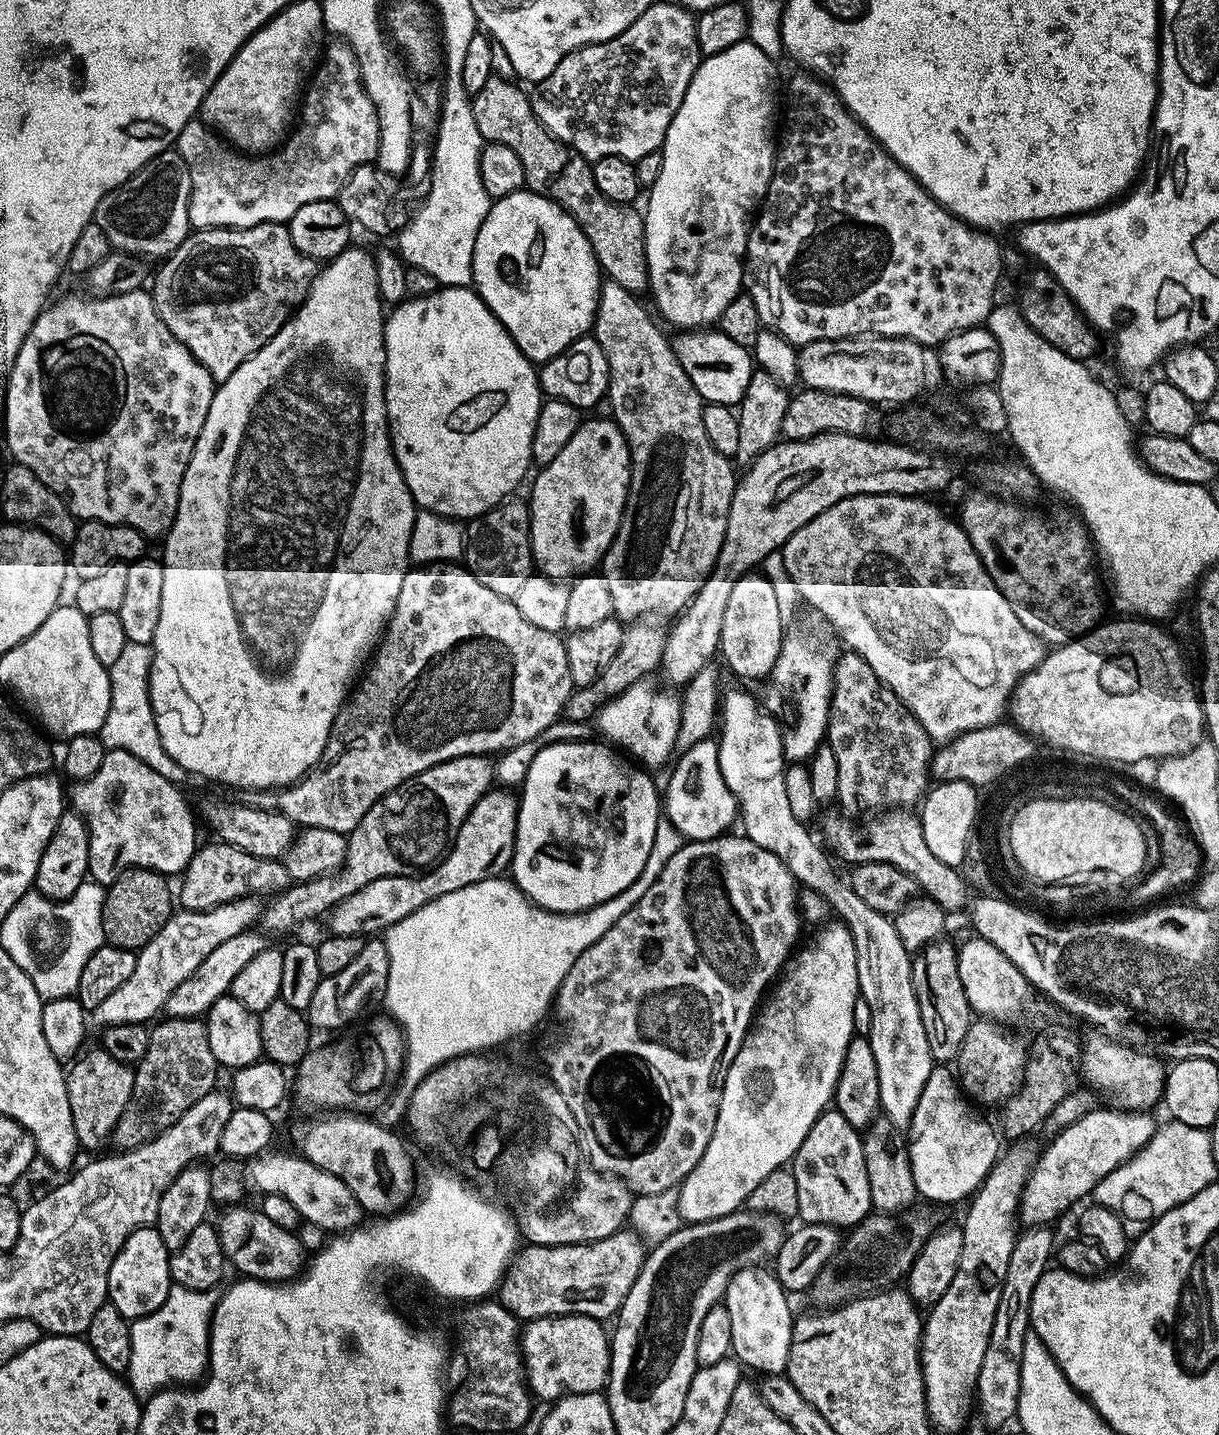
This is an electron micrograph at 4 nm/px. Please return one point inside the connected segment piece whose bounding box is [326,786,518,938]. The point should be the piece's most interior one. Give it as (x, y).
(483, 848)

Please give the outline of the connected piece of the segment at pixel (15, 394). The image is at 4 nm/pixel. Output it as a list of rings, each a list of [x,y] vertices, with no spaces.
[[[137,290],[118,294],[117,296],[64,296],[60,301],[49,303],[40,317],[32,323],[22,346],[18,350],[16,360],[8,371],[8,386],[3,389],[4,396],[4,440],[12,451],[11,459],[17,464],[27,466],[50,486],[66,502],[77,521],[100,520],[103,524],[125,524],[138,530],[146,538],[163,537],[172,527],[180,491],[182,478],[186,474],[186,466],[194,454],[194,446],[198,442],[198,434],[202,434],[202,426],[206,422],[206,414],[210,410],[210,402],[214,398],[218,384],[212,375],[166,330],[166,322],[158,318],[158,310],[154,306],[151,295],[147,291]]]

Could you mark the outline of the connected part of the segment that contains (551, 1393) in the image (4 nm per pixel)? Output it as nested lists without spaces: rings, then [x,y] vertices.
[[[543,1316],[527,1321],[520,1333],[520,1354],[524,1357],[524,1374],[528,1390],[537,1401],[555,1402],[562,1396],[583,1392],[600,1392],[608,1383],[608,1371],[612,1361],[612,1346],[605,1325],[593,1316]]]

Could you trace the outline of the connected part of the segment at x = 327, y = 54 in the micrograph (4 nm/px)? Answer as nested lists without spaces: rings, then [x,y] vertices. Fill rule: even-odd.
[[[343,42],[329,43],[323,49],[298,109],[298,123],[289,137],[271,154],[253,158],[241,154],[229,146],[203,120],[193,118],[182,126],[174,148],[190,170],[192,193],[188,207],[188,222],[193,229],[202,228],[249,228],[255,224],[278,224],[286,222],[306,202],[318,202],[339,197],[340,188],[349,174],[363,164],[373,163],[380,154],[380,115],[374,102],[366,94],[360,80],[360,64],[354,50]]]

